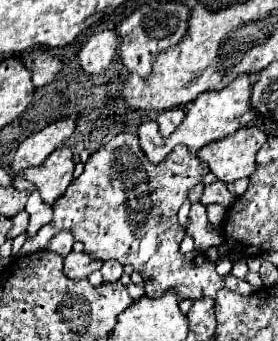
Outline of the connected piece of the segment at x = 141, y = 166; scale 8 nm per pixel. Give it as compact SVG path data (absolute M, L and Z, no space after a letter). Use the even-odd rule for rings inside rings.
M120 133L88 159L84 173L72 181L64 197L52 205L52 221L44 225L36 237L26 239L20 255L46 249L48 241L58 231L66 229L76 241L84 243L84 249L94 259L116 259L122 265L138 269L148 297L160 297L164 291L174 289L178 301L202 297L214 299L222 287L240 295L250 295L254 287L246 279L236 279L232 275L220 277L216 273L216 263L202 251L180 253L180 243L186 233L178 223L178 209L186 201L188 191L200 183L206 173L208 167L204 167L198 155L184 145L178 145L168 153L160 165L152 165L140 151L138 137Z

